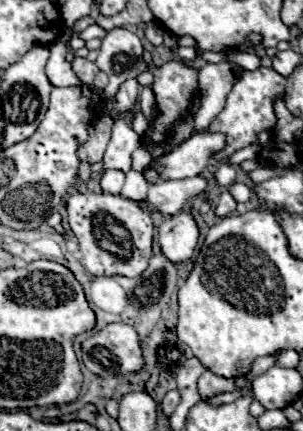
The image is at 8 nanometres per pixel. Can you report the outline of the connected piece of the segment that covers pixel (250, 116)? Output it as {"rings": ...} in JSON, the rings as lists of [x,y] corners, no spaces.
{"rings":[[[261,66],[255,72],[249,72],[249,70],[241,70],[239,72],[237,82],[235,82],[233,90],[227,96],[225,108],[221,110],[221,114],[209,126],[209,132],[223,132],[223,134],[227,134],[227,146],[225,146],[223,152],[219,152],[215,156],[217,160],[225,160],[233,152],[237,152],[239,148],[255,142],[257,136],[259,136],[259,132],[273,130],[277,118],[273,114],[273,104],[271,102],[273,102],[275,96],[283,94],[285,82],[287,82],[287,78],[281,76],[281,74],[277,74],[273,68],[263,68]]]}

